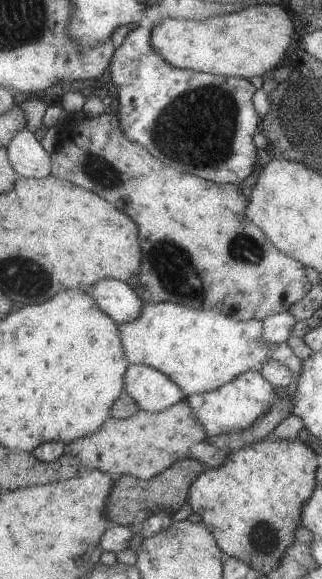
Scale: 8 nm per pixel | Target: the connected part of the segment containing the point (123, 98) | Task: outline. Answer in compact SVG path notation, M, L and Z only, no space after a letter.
M138 25L121 40L113 50L109 65L109 77L117 89L116 118L126 140L140 144L154 158L170 168L188 172L210 180L214 184L239 186L250 174L256 160L256 148L252 136L258 132L260 117L256 114L251 98L255 88L249 79L213 75L170 66L153 51L149 43L151 26Z

